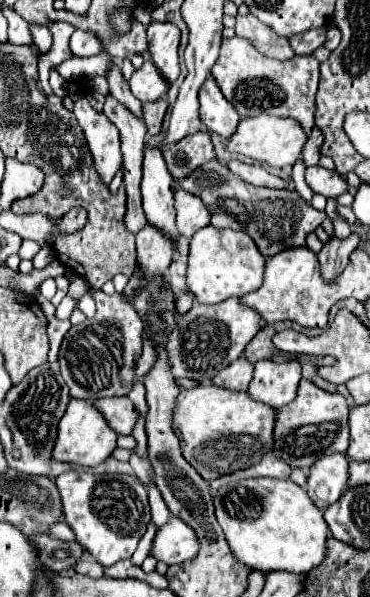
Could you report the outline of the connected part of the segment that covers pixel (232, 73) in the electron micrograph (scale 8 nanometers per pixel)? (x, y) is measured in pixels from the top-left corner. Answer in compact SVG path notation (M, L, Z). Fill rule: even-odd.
M232 37L222 41L220 57L212 67L212 77L216 79L220 91L226 101L234 105L240 117L252 117L258 113L276 115L276 117L292 117L304 129L308 141L302 149L302 159L306 165L318 165L318 147L322 145L322 133L314 125L314 95L318 89L318 71L320 63L314 55L296 55L288 61L270 59L242 37Z

